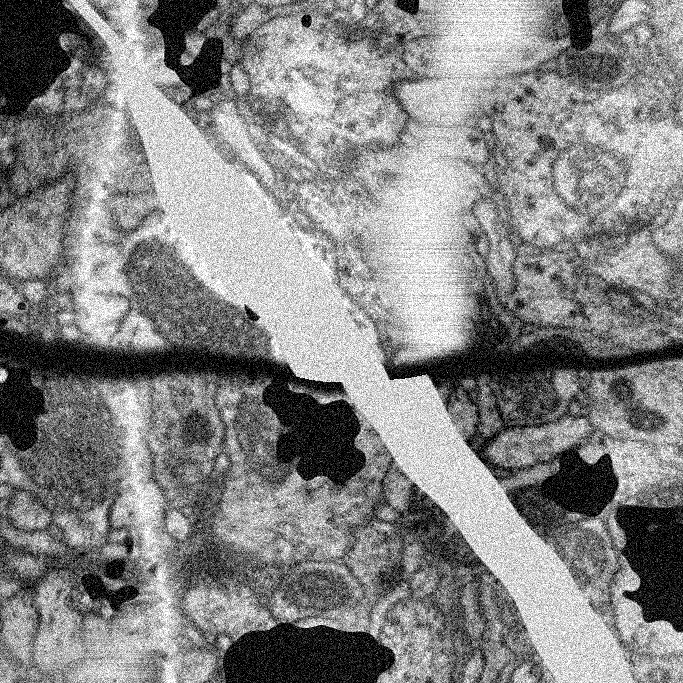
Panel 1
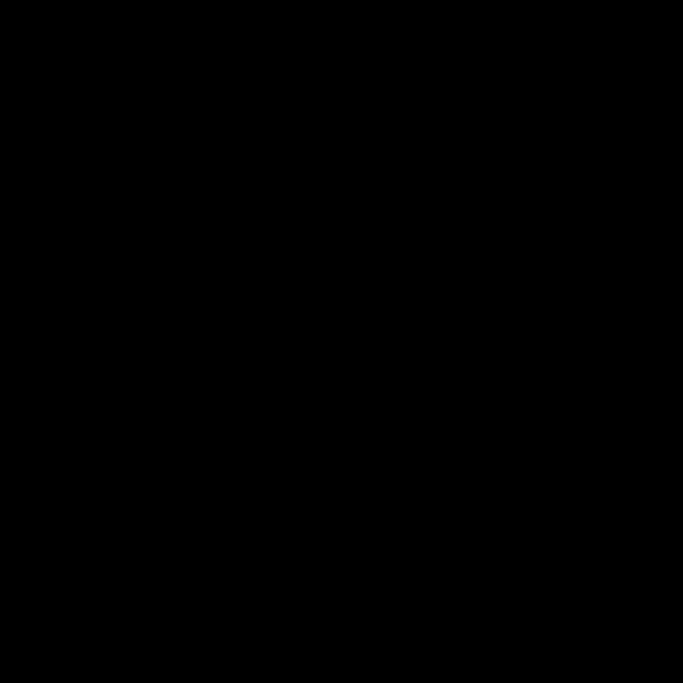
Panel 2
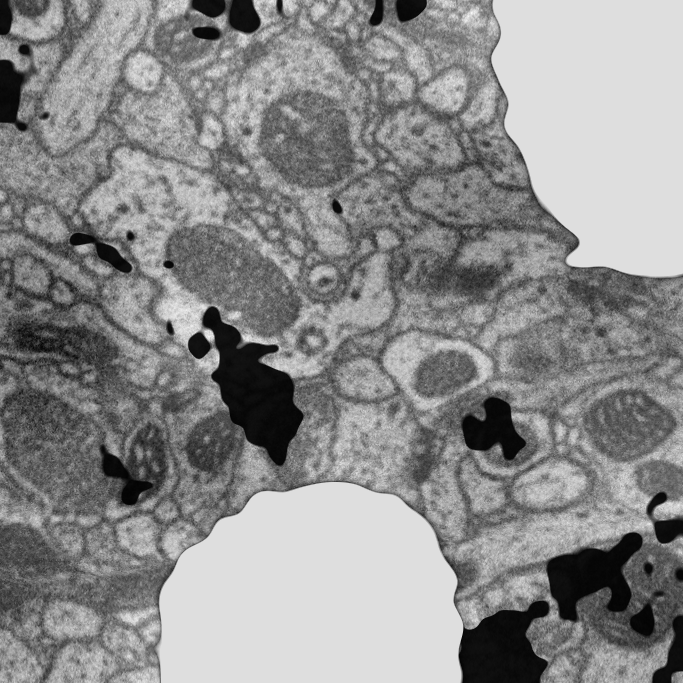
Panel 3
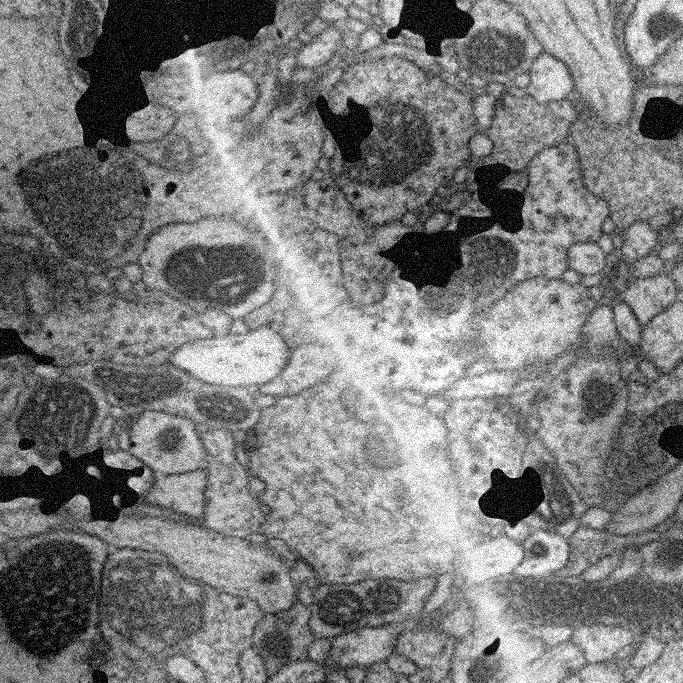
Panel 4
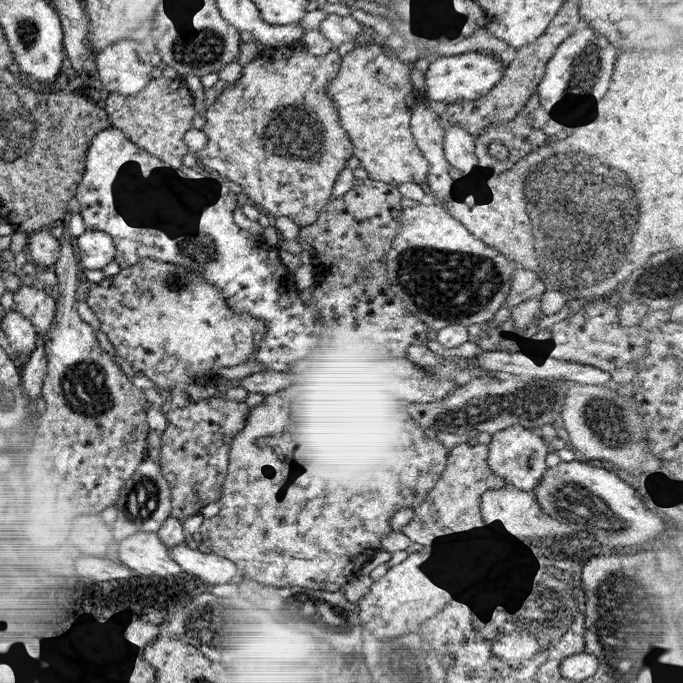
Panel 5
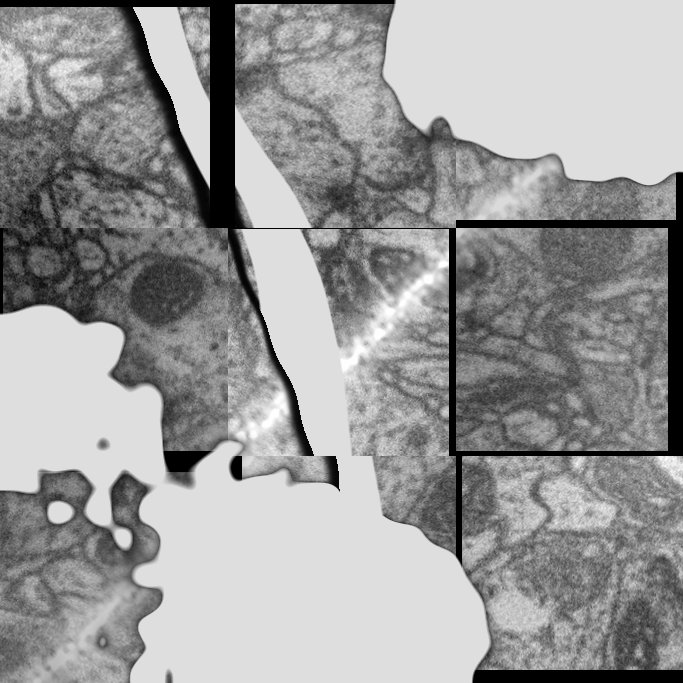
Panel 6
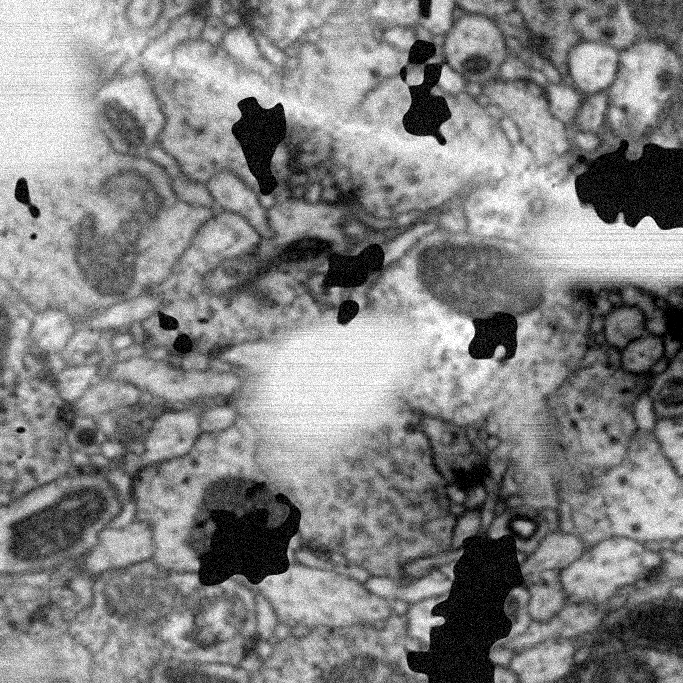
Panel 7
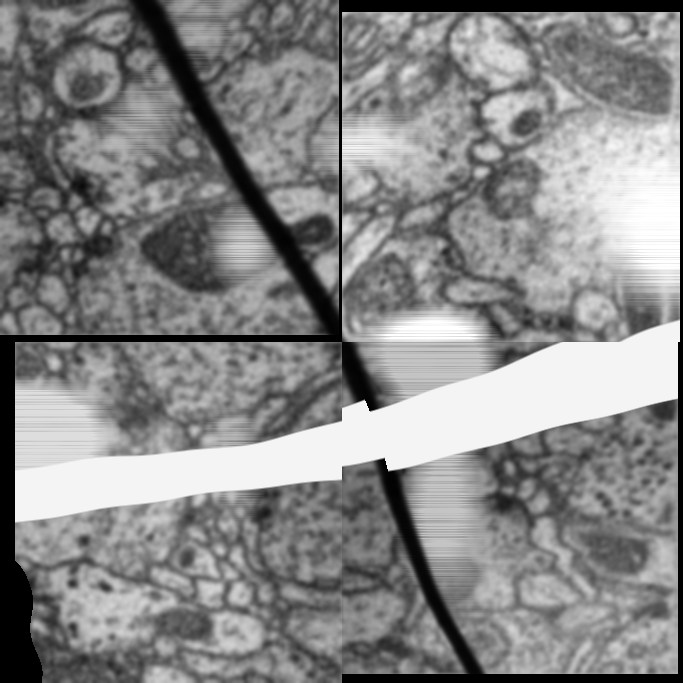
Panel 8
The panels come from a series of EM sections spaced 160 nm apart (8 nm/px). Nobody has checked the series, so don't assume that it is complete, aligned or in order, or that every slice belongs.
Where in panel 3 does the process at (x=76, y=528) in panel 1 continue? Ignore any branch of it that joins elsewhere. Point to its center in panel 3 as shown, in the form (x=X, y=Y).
(x=48, y=431)

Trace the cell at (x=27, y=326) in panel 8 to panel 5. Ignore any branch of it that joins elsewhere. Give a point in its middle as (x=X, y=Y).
(x=20, y=334)

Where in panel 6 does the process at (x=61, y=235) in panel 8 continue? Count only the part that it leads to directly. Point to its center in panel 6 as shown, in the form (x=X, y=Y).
(x=43, y=261)

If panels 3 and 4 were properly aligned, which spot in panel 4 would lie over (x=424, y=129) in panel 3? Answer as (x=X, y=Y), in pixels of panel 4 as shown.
(x=261, y=137)

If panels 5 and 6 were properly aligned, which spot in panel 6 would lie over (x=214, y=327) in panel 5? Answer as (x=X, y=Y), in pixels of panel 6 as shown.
(x=193, y=336)

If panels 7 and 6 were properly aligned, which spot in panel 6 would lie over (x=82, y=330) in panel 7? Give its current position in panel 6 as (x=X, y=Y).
(x=608, y=312)

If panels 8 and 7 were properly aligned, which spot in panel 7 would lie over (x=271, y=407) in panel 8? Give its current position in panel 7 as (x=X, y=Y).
(x=430, y=434)

